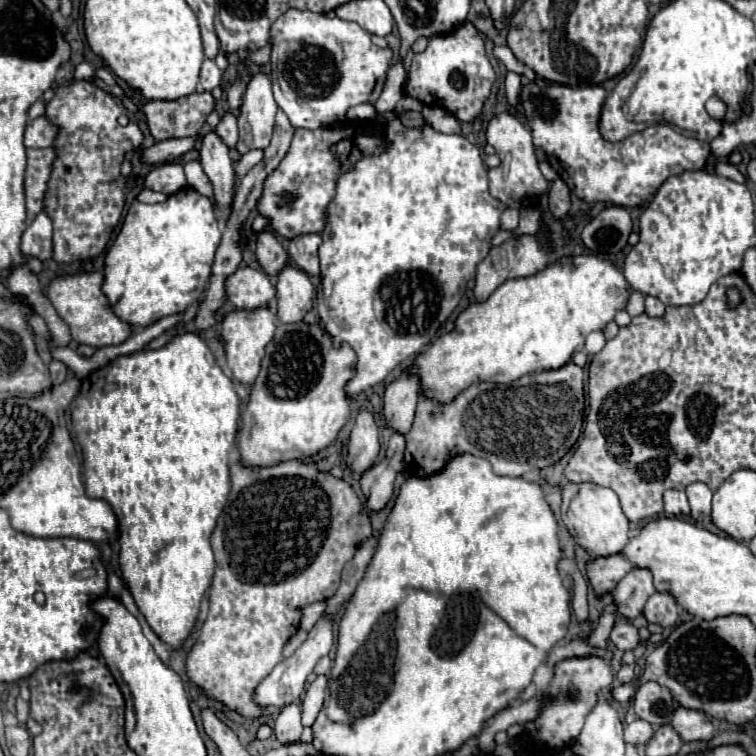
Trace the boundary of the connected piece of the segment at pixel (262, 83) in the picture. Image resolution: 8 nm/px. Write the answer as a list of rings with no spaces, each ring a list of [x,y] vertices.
[[[264,73],[254,75],[252,81],[248,83],[244,103],[238,115],[240,141],[236,149],[242,153],[250,149],[266,149],[272,137],[276,111],[278,105],[272,97],[270,77]]]

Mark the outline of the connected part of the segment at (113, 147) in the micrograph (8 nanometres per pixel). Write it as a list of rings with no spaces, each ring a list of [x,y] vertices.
[[[74,81],[68,85],[60,85],[54,97],[46,105],[46,117],[54,127],[58,127],[58,135],[54,139],[56,161],[52,163],[52,173],[44,195],[44,211],[54,225],[52,259],[58,263],[90,259],[100,255],[106,249],[112,231],[120,221],[126,203],[126,189],[128,189],[126,179],[120,175],[120,165],[124,163],[126,151],[140,149],[144,135],[140,131],[134,113],[126,111],[122,105],[116,103],[116,99],[110,93],[94,87],[88,81]]]

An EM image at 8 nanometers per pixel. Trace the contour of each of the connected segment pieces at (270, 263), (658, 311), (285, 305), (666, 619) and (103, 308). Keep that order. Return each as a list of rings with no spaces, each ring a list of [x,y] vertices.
[[[274,231],[256,233],[256,257],[268,275],[278,275],[278,271],[288,261],[286,249],[280,245]]]
[[[646,297],[644,307],[646,307],[644,313],[646,313],[648,317],[662,317],[664,311],[666,311],[666,305],[664,305],[660,299],[656,299],[656,297]]]
[[[292,265],[284,267],[276,281],[278,289],[278,319],[282,323],[302,321],[304,315],[312,309],[314,285],[302,269]]]
[[[654,593],[644,605],[644,617],[648,619],[648,623],[672,627],[678,621],[678,603],[672,593]]]
[[[100,271],[83,272],[74,277],[62,277],[54,279],[48,285],[48,297],[56,309],[56,313],[68,323],[72,339],[84,345],[90,345],[94,349],[108,347],[108,345],[120,345],[132,335],[132,327],[122,321],[110,307],[108,297],[102,291],[104,275]]]

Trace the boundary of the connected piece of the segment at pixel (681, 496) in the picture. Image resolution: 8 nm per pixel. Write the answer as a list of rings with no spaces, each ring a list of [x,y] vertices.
[[[670,489],[664,493],[664,509],[670,517],[688,517],[690,515],[690,503],[684,491]]]

